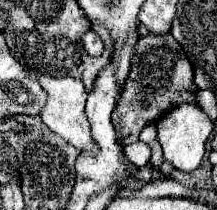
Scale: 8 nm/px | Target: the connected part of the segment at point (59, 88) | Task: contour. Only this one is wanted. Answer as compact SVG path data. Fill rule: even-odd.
M23 65L31 77L35 77L35 81L39 81L39 85L43 85L43 89L47 91L47 105L41 109L41 119L43 123L55 131L57 135L61 135L65 141L69 141L73 147L81 149L81 151L91 151L95 149L95 143L91 139L91 131L89 131L89 121L87 121L87 115L85 115L85 101L87 101L87 93L83 89L83 83L79 79L73 79L73 77L63 77L63 79L57 79L57 77L49 77L49 75L43 75L35 69L29 69L27 65Z

